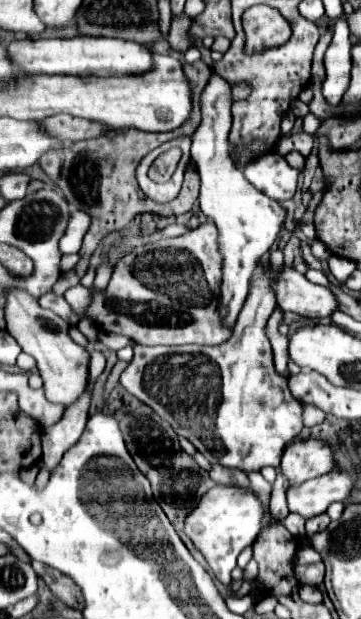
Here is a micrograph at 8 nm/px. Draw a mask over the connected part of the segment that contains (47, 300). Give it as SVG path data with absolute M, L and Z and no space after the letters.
M49 292L49 294L45 294L45 296L41 296L39 298L39 304L43 306L43 308L49 308L49 310L53 310L55 314L59 314L61 318L65 318L69 324L77 324L79 322L79 314L65 302L65 298L61 298L61 296L57 296L57 294L53 294L53 292Z

